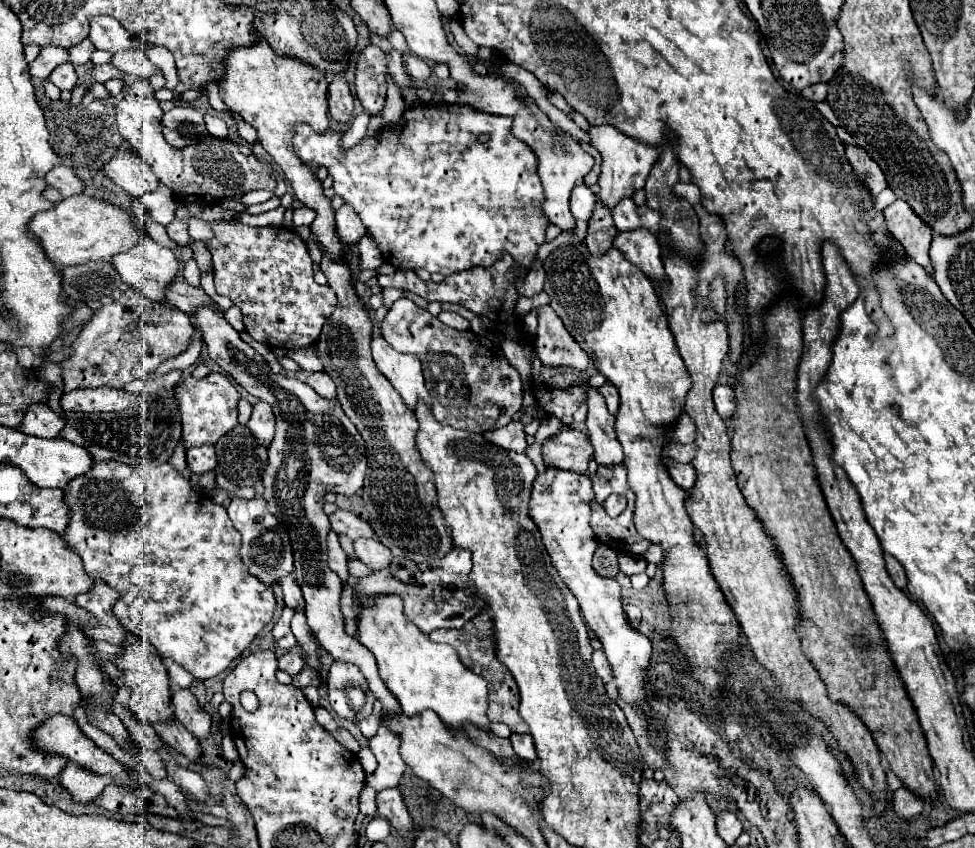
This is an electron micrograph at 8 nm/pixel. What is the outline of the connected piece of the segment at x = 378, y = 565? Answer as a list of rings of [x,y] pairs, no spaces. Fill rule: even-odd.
[[[357,538],[353,542],[355,546],[355,552],[357,552],[357,558],[367,564],[371,570],[381,570],[381,568],[387,568],[389,562],[393,560],[391,552],[375,538]]]

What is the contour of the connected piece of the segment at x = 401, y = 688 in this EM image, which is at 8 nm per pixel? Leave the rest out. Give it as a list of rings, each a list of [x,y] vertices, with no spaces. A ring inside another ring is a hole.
[[[373,596],[371,606],[363,606],[357,616],[357,640],[375,656],[377,670],[385,686],[399,700],[403,714],[413,716],[423,710],[435,710],[439,718],[461,732],[463,722],[475,722],[489,728],[487,718],[487,682],[467,670],[459,654],[449,644],[435,644],[421,634],[403,614],[403,602],[397,596]]]

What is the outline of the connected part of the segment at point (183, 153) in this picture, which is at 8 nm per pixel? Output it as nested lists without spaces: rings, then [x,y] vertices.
[[[137,78],[131,86],[125,98],[121,100],[117,108],[117,128],[127,140],[135,152],[145,160],[145,164],[153,170],[153,174],[159,178],[161,184],[165,184],[177,198],[187,200],[189,204],[215,204],[227,196],[239,198],[253,190],[265,188],[275,190],[275,168],[263,160],[257,160],[253,154],[245,156],[239,152],[237,144],[229,138],[205,138],[205,142],[191,144],[185,148],[173,148],[165,142],[161,134],[161,116],[163,110],[159,102],[153,98],[153,88],[149,80]]]

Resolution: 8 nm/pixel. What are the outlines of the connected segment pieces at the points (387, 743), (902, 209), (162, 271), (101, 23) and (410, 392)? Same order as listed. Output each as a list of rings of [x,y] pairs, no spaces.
[[[381,722],[379,732],[369,740],[369,748],[375,754],[379,766],[373,776],[367,776],[367,784],[373,786],[377,792],[395,788],[407,768],[403,758],[399,756],[399,738]]]
[[[895,200],[891,206],[883,210],[889,232],[905,246],[907,254],[921,264],[929,276],[933,276],[933,266],[929,258],[931,246],[931,228],[911,210],[911,206],[903,200]]]
[[[143,236],[141,244],[133,246],[131,250],[127,252],[121,252],[113,258],[113,266],[117,268],[121,280],[137,290],[141,290],[145,294],[145,298],[149,298],[151,302],[157,302],[157,304],[165,304],[165,306],[171,306],[167,300],[165,300],[165,290],[169,288],[169,282],[173,282],[173,278],[179,276],[179,260],[177,256],[169,250],[169,248],[163,248],[159,244],[155,244],[149,236]]]
[[[95,16],[91,20],[89,40],[99,50],[107,50],[109,54],[117,54],[123,50],[145,50],[143,38],[129,34],[115,18],[109,16]]]
[[[381,336],[373,338],[371,350],[373,350],[373,360],[375,360],[379,372],[401,394],[401,398],[403,398],[405,406],[409,406],[409,410],[415,410],[419,400],[427,402],[427,406],[429,406],[429,392],[425,390],[421,362],[415,356],[393,350]]]

